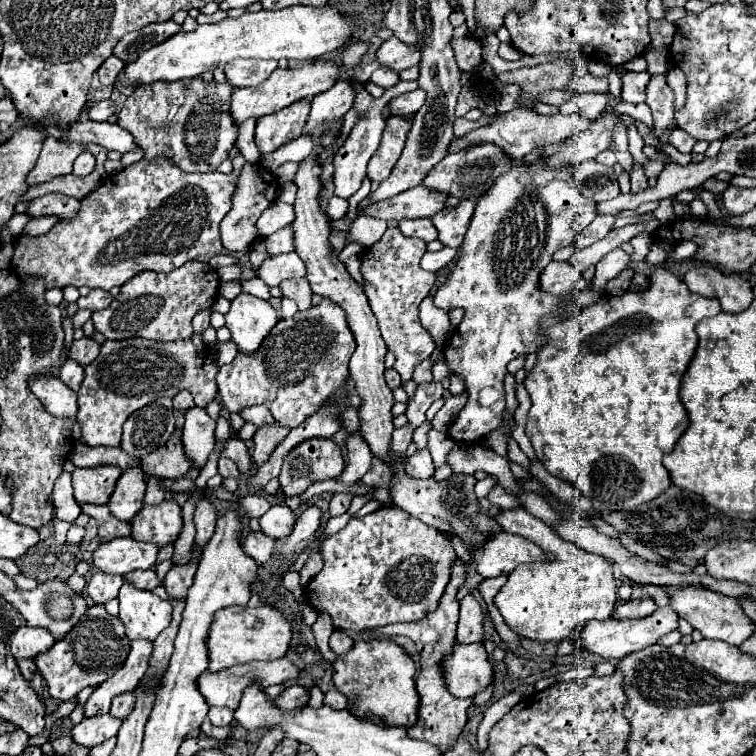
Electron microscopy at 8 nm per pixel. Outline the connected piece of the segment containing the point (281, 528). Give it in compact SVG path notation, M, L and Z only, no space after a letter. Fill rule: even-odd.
M273 505L261 519L261 531L273 539L283 539L285 535L289 535L289 531L293 529L295 523L295 515L289 507L285 505Z

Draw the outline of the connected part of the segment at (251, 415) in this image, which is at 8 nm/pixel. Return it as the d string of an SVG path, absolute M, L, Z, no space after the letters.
M261 405L251 407L251 409L245 409L245 411L241 411L239 415L241 415L247 423L253 423L257 429L259 429L259 427L271 427L273 423L277 423L277 421L273 419L273 415L269 415L269 411L267 411L265 407L261 407Z

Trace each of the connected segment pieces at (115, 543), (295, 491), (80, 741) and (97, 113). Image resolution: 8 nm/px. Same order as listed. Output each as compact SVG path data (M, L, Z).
M117 537L101 543L93 553L97 569L113 575L127 575L135 569L151 569L157 561L159 545L135 541L131 537Z
M313 437L307 439L303 443L299 443L297 447L293 447L285 459L283 459L283 467L279 473L279 481L281 481L281 489L287 497L297 497L303 495L305 489L309 485L313 485L315 481L323 481L323 479L335 479L337 475L341 475L345 467L345 459L341 453L341 447L333 441L333 439L321 439L321 437Z
M111 715L89 717L89 719L83 719L79 725L75 725L71 729L71 737L77 745L91 749L91 747L103 743L105 739L115 737L119 727L121 727L121 721L113 719Z
M107 99L107 101L101 101L101 103L97 103L97 105L93 105L89 109L89 119L93 119L93 121L107 121L111 115L117 115L117 113L119 113L117 103Z

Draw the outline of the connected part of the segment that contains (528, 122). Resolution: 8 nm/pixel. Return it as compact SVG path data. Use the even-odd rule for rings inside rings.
M513 109L509 113L495 115L495 119L489 125L473 129L473 131L461 135L461 137L453 137L451 143L449 143L449 153L463 151L463 149L483 145L483 143L493 143L493 145L501 147L511 159L521 159L537 147L569 139L569 135L573 135L573 133L577 135L577 131L583 131L585 127L589 127L589 123L591 123L589 119L581 119L579 115L561 115L561 113L557 113L557 115L545 117L545 115L539 115L535 111L527 111L527 109Z

